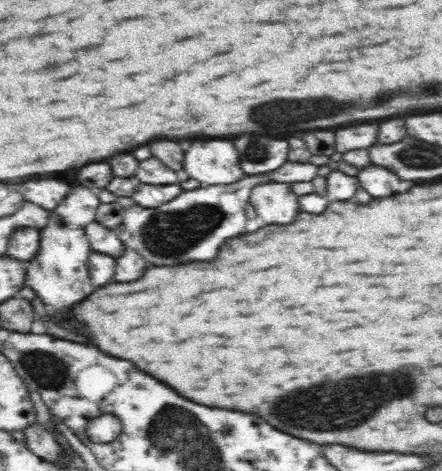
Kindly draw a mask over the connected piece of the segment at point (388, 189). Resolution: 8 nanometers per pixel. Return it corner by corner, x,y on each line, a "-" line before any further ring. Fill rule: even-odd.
372,165
358,173
358,181
360,181
360,187
366,193
370,193
374,199
384,199
414,187
414,183
404,183
402,179
396,179
396,175
392,175
390,171
382,167
372,167

